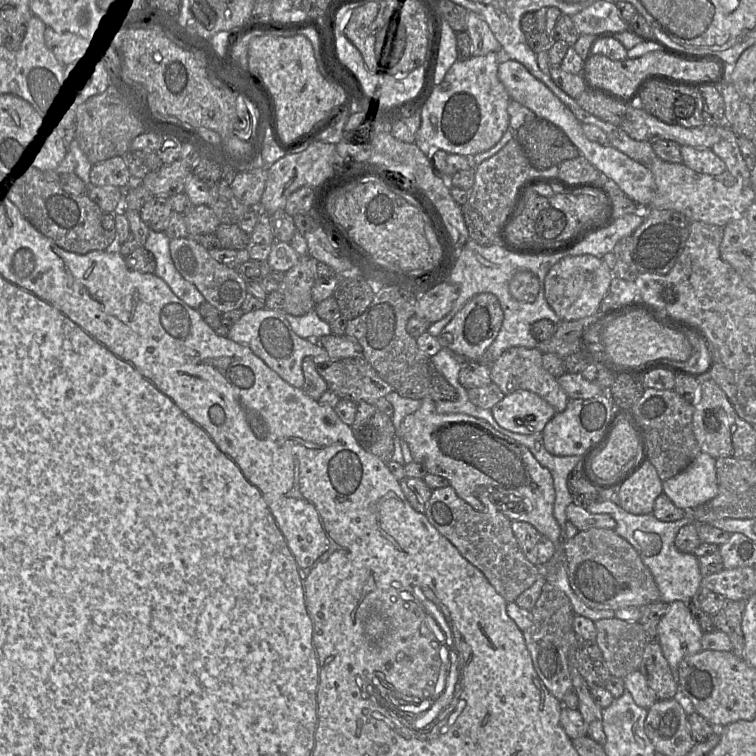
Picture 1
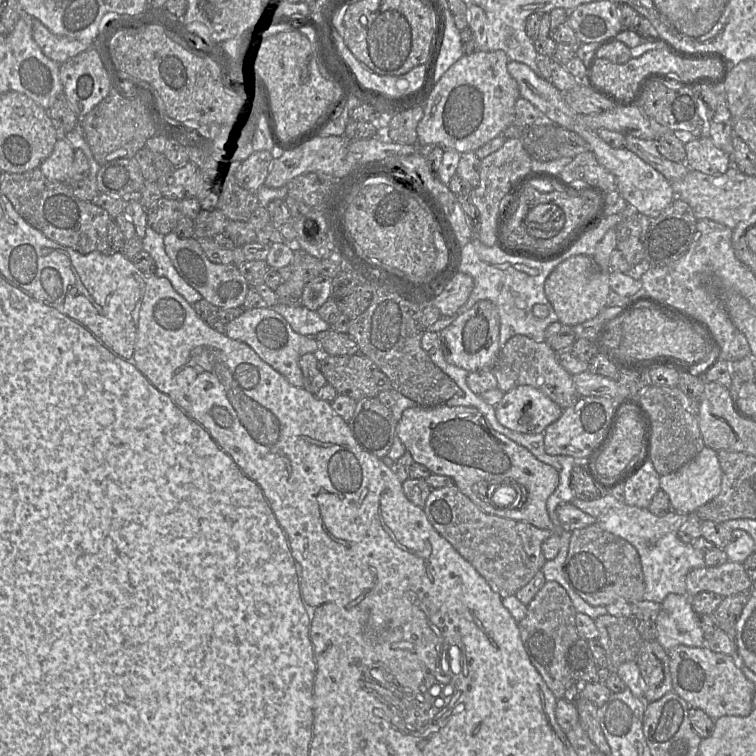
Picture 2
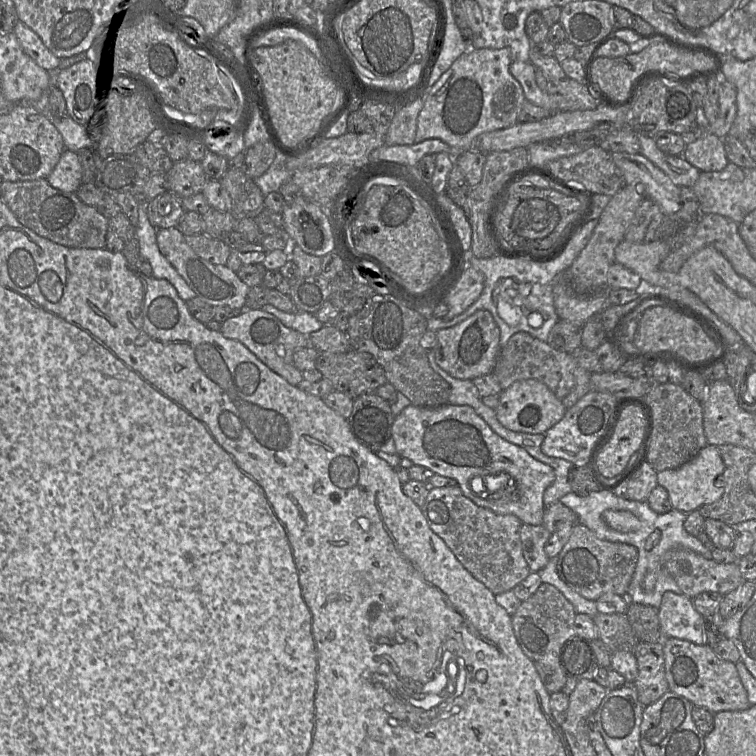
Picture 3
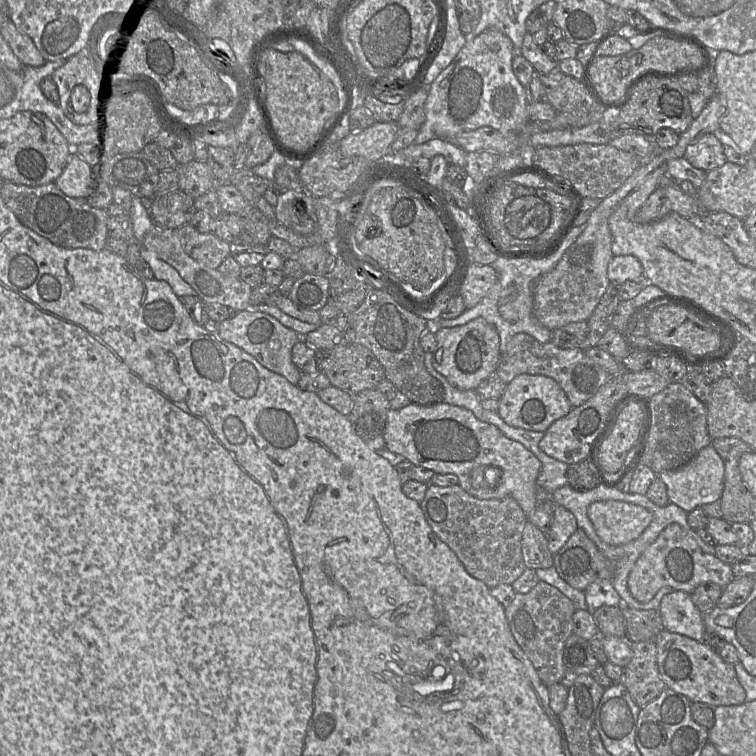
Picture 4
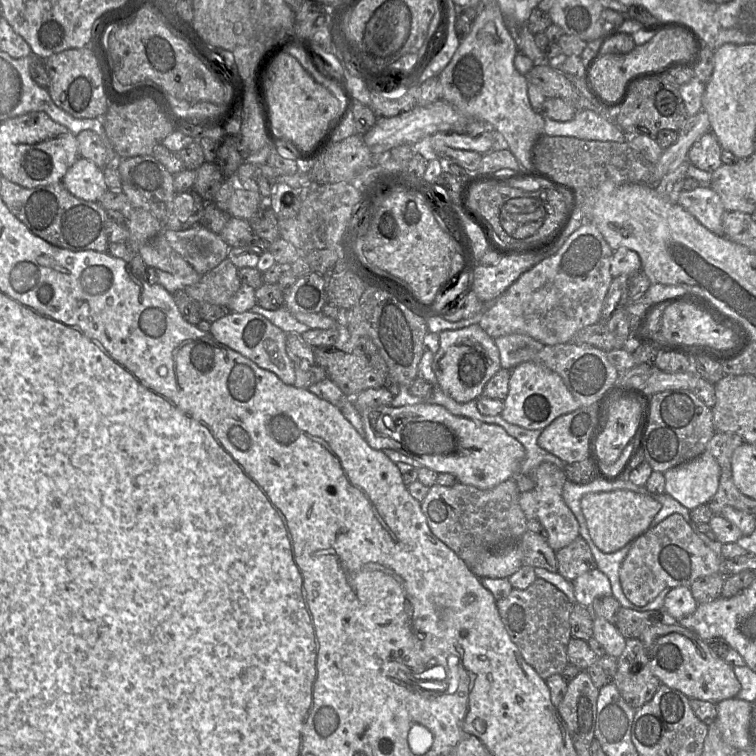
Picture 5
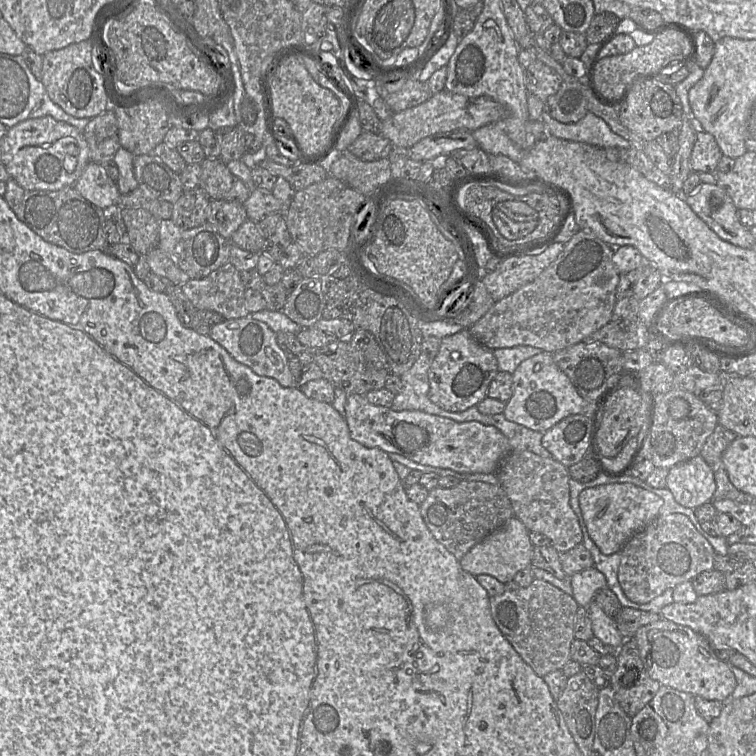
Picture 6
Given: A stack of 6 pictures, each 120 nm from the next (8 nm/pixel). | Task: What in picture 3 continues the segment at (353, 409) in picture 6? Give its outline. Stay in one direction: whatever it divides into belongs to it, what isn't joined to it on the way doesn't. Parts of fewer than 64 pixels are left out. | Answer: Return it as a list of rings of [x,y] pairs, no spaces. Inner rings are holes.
[[[447,404],[438,408],[407,406],[395,416],[391,438],[394,441],[396,454],[401,458],[409,459],[414,465],[430,469],[434,474],[455,479],[465,497],[479,507],[487,508],[496,514],[513,514],[522,523],[542,525],[545,506],[543,502],[544,491],[555,480],[553,468],[532,457],[524,448],[515,445],[496,434],[488,424],[468,405]],[[477,476],[503,476],[504,487],[510,487],[510,481],[516,484],[517,496],[493,499],[480,498],[469,489],[469,481]]]

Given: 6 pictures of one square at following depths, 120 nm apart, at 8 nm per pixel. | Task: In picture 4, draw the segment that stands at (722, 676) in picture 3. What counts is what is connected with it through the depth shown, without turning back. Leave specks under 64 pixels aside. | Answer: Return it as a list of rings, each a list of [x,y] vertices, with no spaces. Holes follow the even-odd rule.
[[[662,630],[655,639],[657,666],[666,687],[686,696],[691,702],[717,706],[740,705],[746,702],[746,693],[740,684],[734,665],[728,664],[720,655],[702,641]]]

